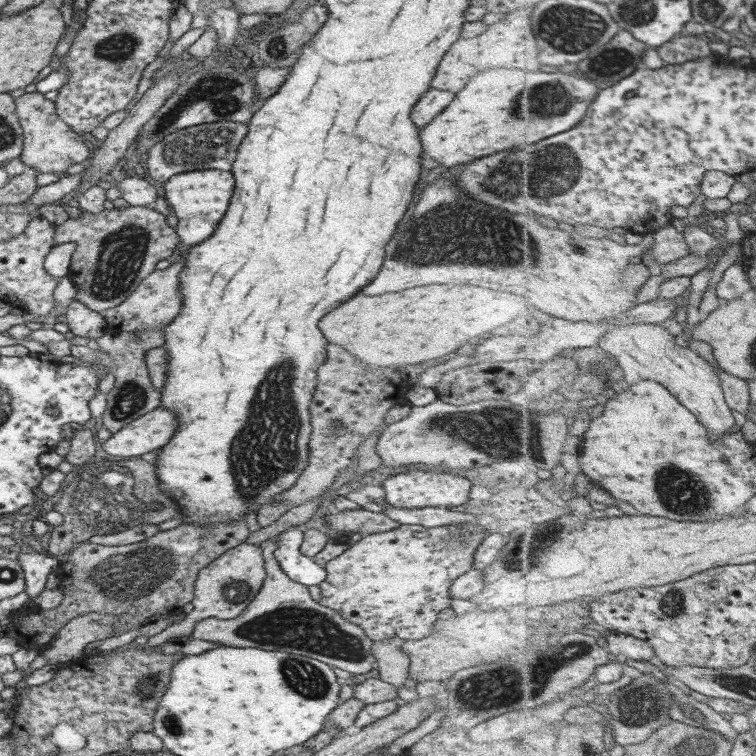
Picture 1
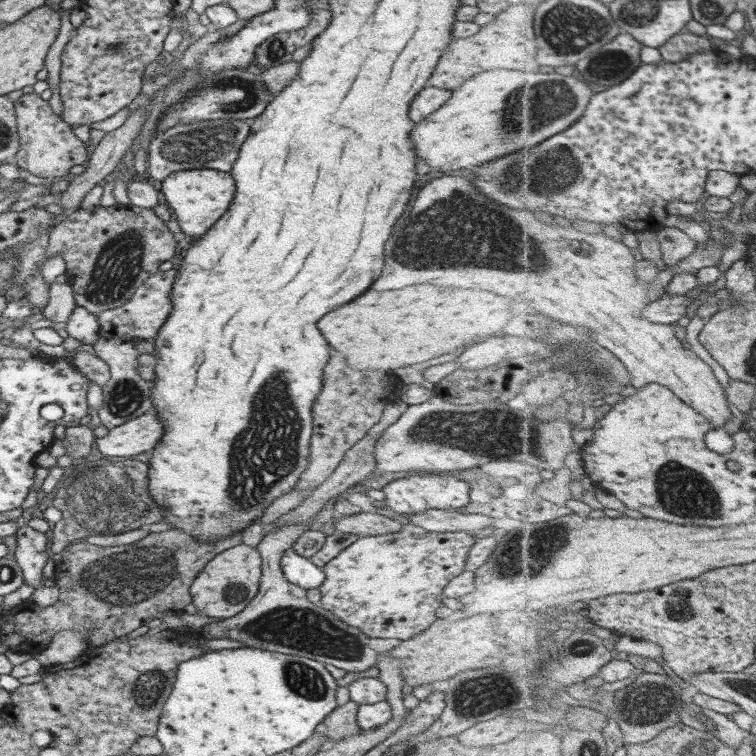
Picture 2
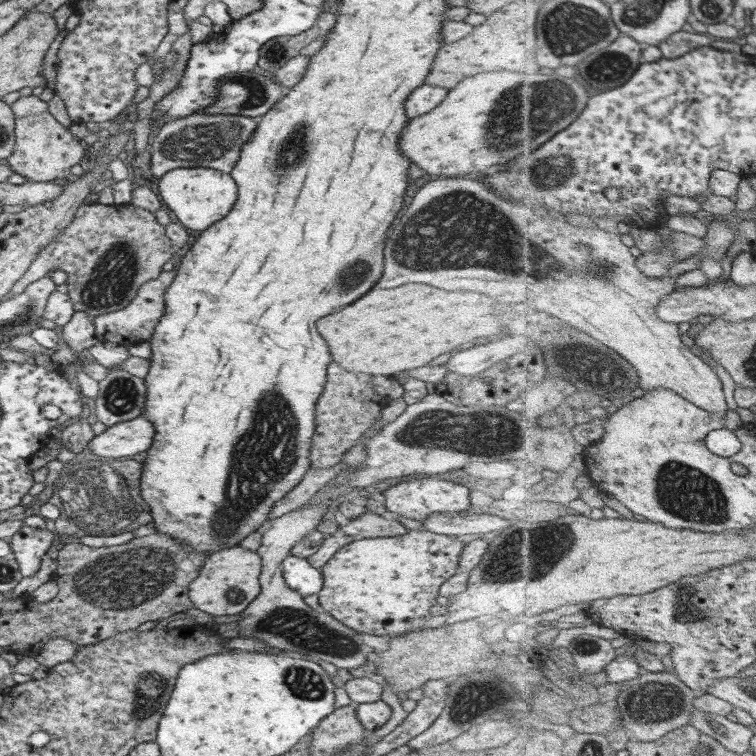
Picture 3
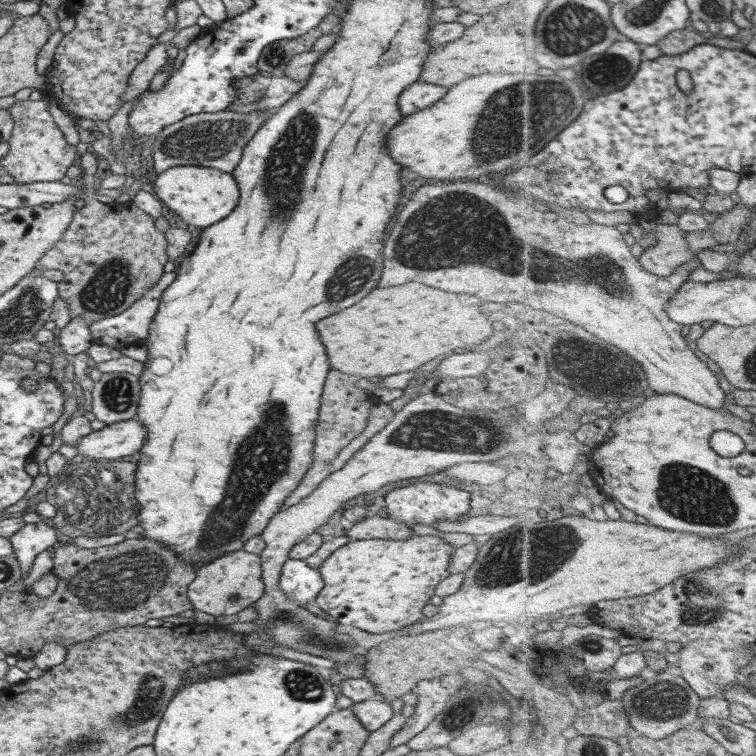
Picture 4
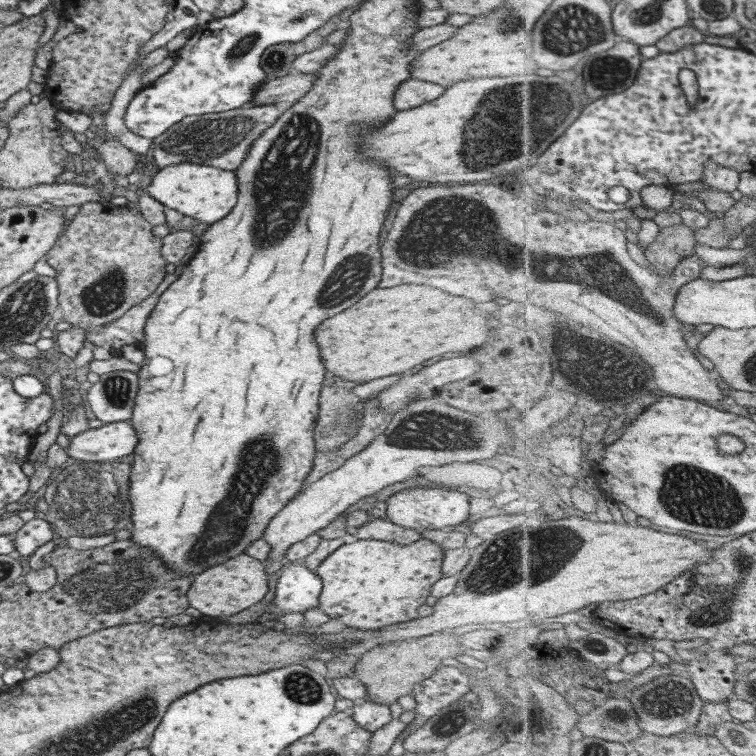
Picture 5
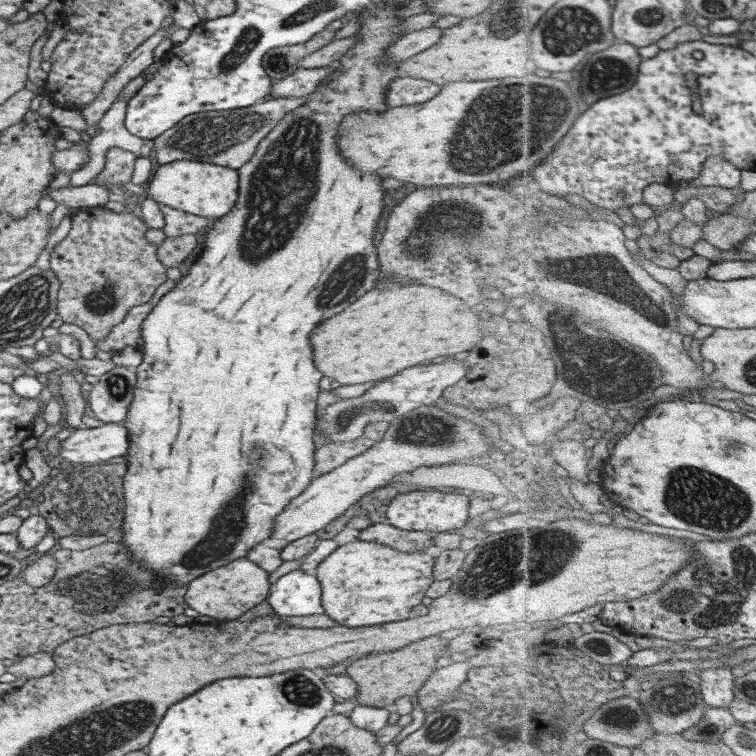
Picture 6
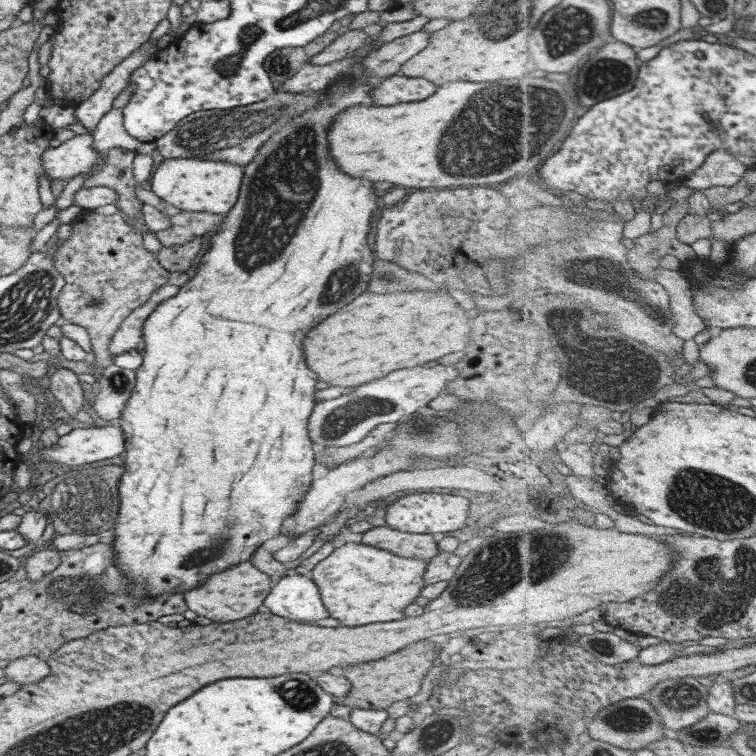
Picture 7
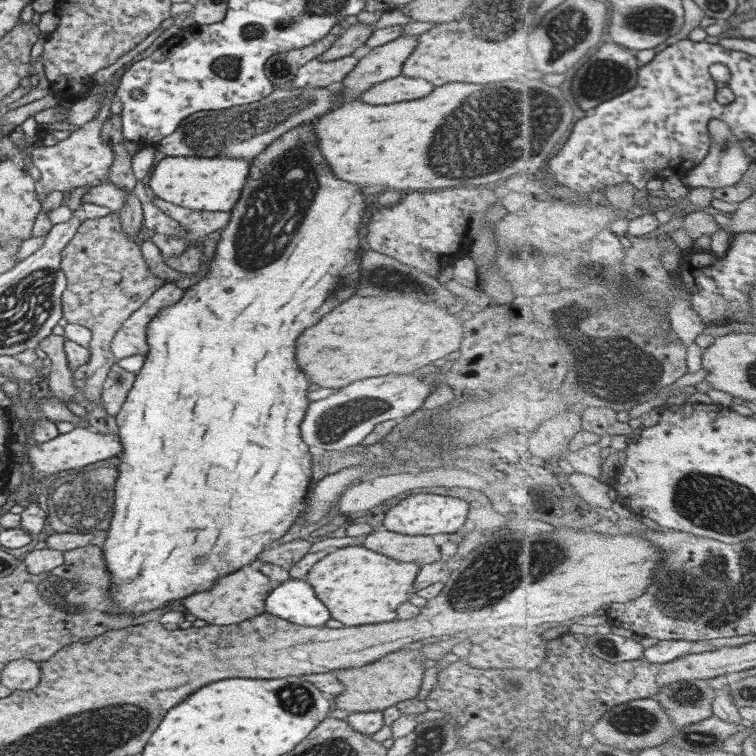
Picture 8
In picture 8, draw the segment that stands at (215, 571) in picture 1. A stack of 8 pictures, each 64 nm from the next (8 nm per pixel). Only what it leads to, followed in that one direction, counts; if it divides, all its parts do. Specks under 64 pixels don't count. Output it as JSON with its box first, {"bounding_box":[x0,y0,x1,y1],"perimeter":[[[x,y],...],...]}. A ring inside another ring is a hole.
{"bounding_box":[182,565,273,625],"perimeter":[[[246,565],[237,572],[218,578],[217,584],[208,592],[192,594],[182,602],[188,613],[206,621],[208,625],[232,625],[264,614],[266,598],[273,588],[268,576],[259,572],[253,565]]]}

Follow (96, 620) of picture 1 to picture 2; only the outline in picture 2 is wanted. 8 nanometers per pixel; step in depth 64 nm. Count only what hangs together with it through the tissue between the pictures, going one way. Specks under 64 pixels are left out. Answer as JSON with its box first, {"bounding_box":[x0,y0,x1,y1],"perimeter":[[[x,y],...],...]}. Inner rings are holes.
{"bounding_box":[34,629,90,669],"perimeter":[[[88,629],[88,632],[85,632],[85,630],[62,630],[52,638],[47,648],[43,649],[34,658],[42,662],[43,666],[47,669],[51,669],[53,665],[68,663],[85,652],[85,637],[89,636],[89,632],[90,629]]]}

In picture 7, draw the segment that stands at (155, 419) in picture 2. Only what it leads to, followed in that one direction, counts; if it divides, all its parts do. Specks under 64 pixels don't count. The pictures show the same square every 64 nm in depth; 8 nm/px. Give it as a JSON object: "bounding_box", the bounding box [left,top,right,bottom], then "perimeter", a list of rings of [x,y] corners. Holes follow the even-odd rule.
{"bounding_box":[41,424,126,468],"perimeter":[[[118,424],[94,428],[74,427],[70,433],[60,436],[54,446],[45,446],[41,450],[41,459],[77,468],[105,458],[116,458],[125,448],[126,437]]]}

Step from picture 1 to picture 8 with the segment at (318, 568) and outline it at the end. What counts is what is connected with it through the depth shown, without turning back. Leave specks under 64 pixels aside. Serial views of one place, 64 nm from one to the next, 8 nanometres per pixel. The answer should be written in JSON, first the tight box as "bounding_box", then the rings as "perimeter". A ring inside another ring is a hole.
{"bounding_box":[265,578,331,627],"perimeter":[[[289,578],[284,584],[274,587],[272,593],[266,598],[265,612],[307,627],[322,627],[331,619],[326,606],[316,597],[314,588],[305,579]]]}

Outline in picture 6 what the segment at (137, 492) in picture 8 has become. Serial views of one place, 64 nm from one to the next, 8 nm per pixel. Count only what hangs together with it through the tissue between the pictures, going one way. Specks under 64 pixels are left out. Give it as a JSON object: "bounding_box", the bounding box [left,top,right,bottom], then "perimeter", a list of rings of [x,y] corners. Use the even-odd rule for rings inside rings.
{"bounding_box":[122,2,404,584],"perimeter":[[[384,2],[380,7],[374,7],[375,4],[372,4],[370,7],[366,7],[366,10],[362,10],[362,13],[357,16],[357,22],[360,23],[360,29],[356,33],[358,36],[358,41],[356,41],[356,45],[350,48],[350,51],[346,52],[346,54],[337,61],[339,62],[338,65],[335,65],[334,71],[330,72],[330,75],[324,77],[322,79],[322,83],[318,85],[315,89],[315,92],[312,92],[307,97],[307,102],[302,104],[299,108],[296,109],[295,112],[290,112],[290,114],[286,114],[281,120],[280,123],[272,130],[263,140],[262,142],[258,143],[258,147],[256,147],[255,154],[244,164],[240,169],[237,170],[239,175],[239,193],[238,193],[238,200],[236,204],[232,207],[232,210],[221,216],[219,219],[215,220],[210,227],[208,228],[208,234],[206,234],[206,238],[204,240],[204,249],[201,251],[200,257],[192,264],[192,267],[188,270],[188,274],[182,277],[172,290],[168,291],[166,295],[162,296],[160,301],[156,303],[156,306],[150,311],[150,314],[146,316],[144,322],[141,326],[141,333],[142,333],[142,340],[143,345],[140,347],[141,351],[143,352],[143,360],[139,364],[139,366],[135,369],[137,374],[137,385],[134,390],[134,398],[132,399],[132,404],[130,404],[130,408],[128,408],[128,414],[126,414],[126,418],[122,421],[125,424],[126,429],[128,429],[128,433],[130,433],[130,448],[129,448],[129,455],[128,455],[128,464],[127,464],[127,471],[124,476],[124,499],[126,499],[126,510],[124,510],[124,524],[122,524],[122,543],[128,547],[128,551],[130,551],[130,555],[132,555],[132,561],[139,566],[139,568],[143,568],[146,570],[151,570],[157,576],[157,580],[159,582],[174,582],[175,584],[189,584],[192,580],[198,579],[206,572],[211,572],[216,568],[220,568],[238,558],[246,557],[248,551],[253,549],[256,544],[261,543],[266,538],[272,536],[272,531],[274,531],[274,519],[278,518],[278,515],[288,507],[290,501],[294,500],[298,495],[301,495],[302,492],[306,490],[306,487],[312,482],[312,473],[313,468],[315,467],[315,448],[314,443],[315,440],[315,427],[316,427],[316,416],[317,416],[317,398],[319,395],[320,390],[320,380],[322,380],[323,376],[320,372],[318,372],[314,360],[314,354],[312,354],[312,346],[310,346],[310,332],[318,326],[318,324],[322,324],[326,318],[330,318],[330,316],[336,316],[338,312],[342,312],[346,306],[350,306],[350,304],[354,304],[360,296],[364,296],[366,292],[370,292],[372,288],[374,288],[374,284],[376,284],[376,280],[380,278],[380,270],[381,264],[378,260],[378,251],[376,250],[376,246],[374,245],[374,237],[376,236],[376,230],[378,230],[378,222],[382,220],[382,214],[384,214],[384,187],[382,187],[382,178],[380,176],[374,176],[374,174],[366,174],[366,172],[358,172],[358,168],[354,168],[352,164],[348,164],[346,162],[346,158],[342,156],[342,154],[338,154],[340,152],[340,148],[338,148],[338,130],[340,130],[340,126],[342,126],[342,122],[344,122],[344,118],[346,116],[350,116],[350,114],[358,114],[358,112],[366,112],[366,110],[370,110],[370,112],[384,112],[388,106],[386,106],[387,100],[387,91],[389,90],[388,84],[392,82],[392,80],[396,80],[396,78],[400,78],[403,76],[402,70],[400,70],[400,64],[394,63],[392,59],[388,59],[388,61],[384,61],[384,54],[386,54],[386,50],[398,40],[398,38],[402,38],[404,35],[404,31],[402,31],[402,18],[398,17],[398,12],[403,5],[402,2]]]}

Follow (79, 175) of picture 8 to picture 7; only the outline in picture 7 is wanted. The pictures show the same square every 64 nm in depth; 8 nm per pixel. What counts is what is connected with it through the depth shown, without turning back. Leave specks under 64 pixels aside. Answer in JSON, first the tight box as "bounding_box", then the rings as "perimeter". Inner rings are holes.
{"bounding_box":[43,130,106,184],"perimeter":[[[93,130],[86,135],[78,135],[71,140],[62,142],[58,147],[47,148],[43,155],[43,168],[47,172],[50,184],[56,179],[67,182],[74,176],[86,172],[96,174],[105,166],[106,155],[100,155],[94,148]]]}

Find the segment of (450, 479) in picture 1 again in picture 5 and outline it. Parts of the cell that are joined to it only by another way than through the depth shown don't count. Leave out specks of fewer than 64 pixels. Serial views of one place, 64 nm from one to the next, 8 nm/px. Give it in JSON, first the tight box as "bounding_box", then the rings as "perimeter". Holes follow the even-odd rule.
{"bounding_box":[386,487,470,529],"perimeter":[[[415,487],[392,494],[386,501],[386,514],[390,522],[406,528],[451,529],[466,523],[470,514],[470,498],[464,492],[443,487]]]}

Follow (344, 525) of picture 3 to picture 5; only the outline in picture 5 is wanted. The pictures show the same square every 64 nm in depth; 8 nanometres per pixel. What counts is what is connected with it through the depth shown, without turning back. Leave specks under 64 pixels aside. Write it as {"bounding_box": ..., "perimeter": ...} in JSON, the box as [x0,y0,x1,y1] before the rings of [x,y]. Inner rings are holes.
{"bounding_box":[356,518,424,545],"perimeter":[[[371,518],[356,530],[358,540],[382,540],[408,545],[424,538],[413,528],[400,527],[389,520]]]}

